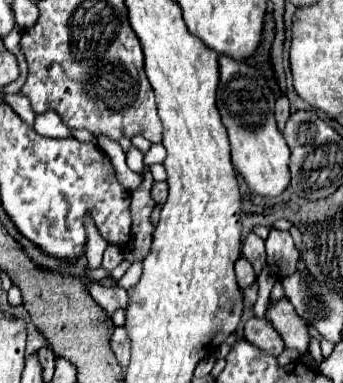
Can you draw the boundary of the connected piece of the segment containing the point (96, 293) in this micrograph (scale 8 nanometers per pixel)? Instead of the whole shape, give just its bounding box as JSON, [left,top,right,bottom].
[81,276,129,316]

